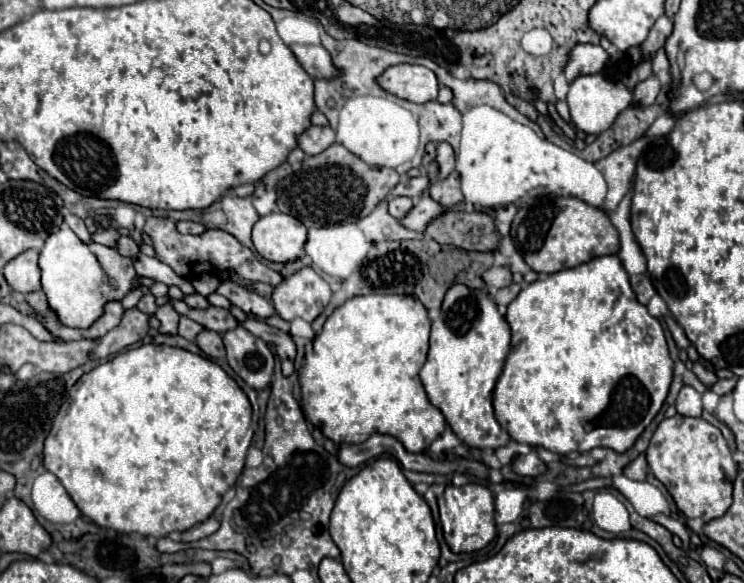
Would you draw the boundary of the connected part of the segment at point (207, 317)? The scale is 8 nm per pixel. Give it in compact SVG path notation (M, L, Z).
M170 300L170 302L176 308L176 312L186 314L188 318L196 320L198 324L202 324L206 330L214 330L218 334L224 334L224 332L228 332L228 330L238 326L238 320L224 308L210 306L208 310L190 310L184 302L178 302L178 300Z

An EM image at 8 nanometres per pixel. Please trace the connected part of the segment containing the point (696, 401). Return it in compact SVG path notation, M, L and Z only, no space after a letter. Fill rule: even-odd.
M684 386L676 398L676 410L682 416L700 416L702 414L702 398L692 386Z

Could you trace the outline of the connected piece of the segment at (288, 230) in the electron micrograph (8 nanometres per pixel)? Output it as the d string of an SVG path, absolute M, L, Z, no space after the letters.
M272 212L254 224L252 242L258 254L270 262L290 262L304 254L306 226L288 214Z

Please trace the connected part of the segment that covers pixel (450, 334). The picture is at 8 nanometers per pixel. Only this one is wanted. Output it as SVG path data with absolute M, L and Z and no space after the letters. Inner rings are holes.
M452 284L446 290L440 316L432 322L428 360L420 370L420 380L428 400L442 410L456 436L468 446L496 450L510 440L496 422L492 408L492 392L508 352L510 326L486 288L474 290L464 284Z

